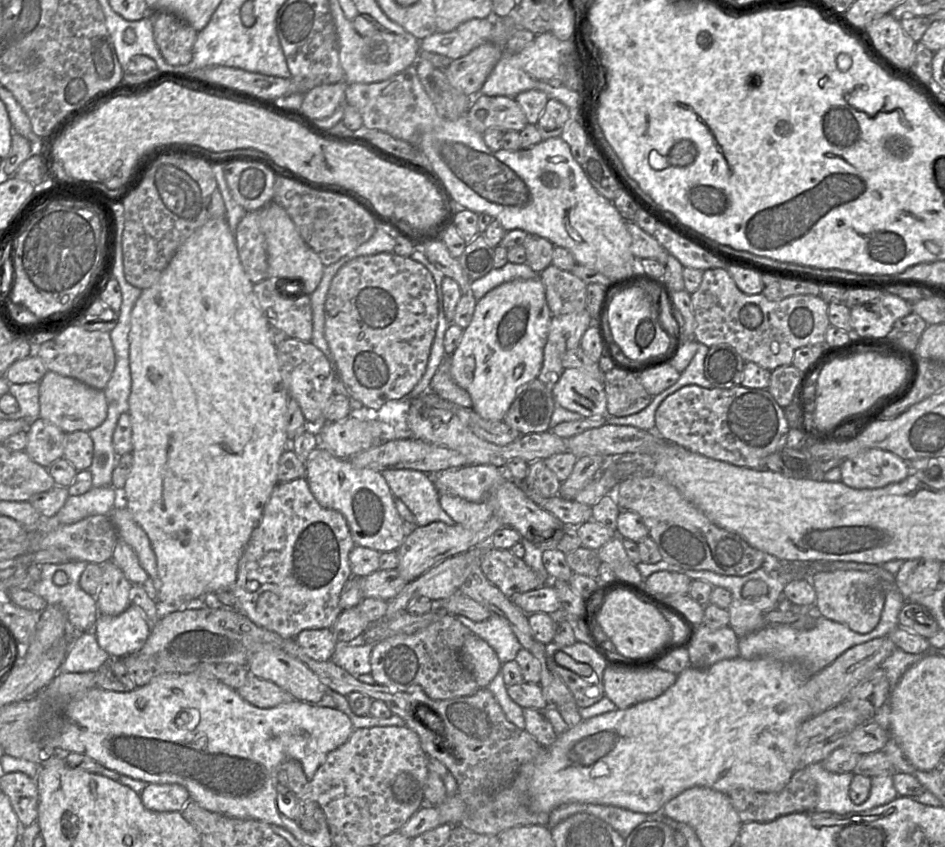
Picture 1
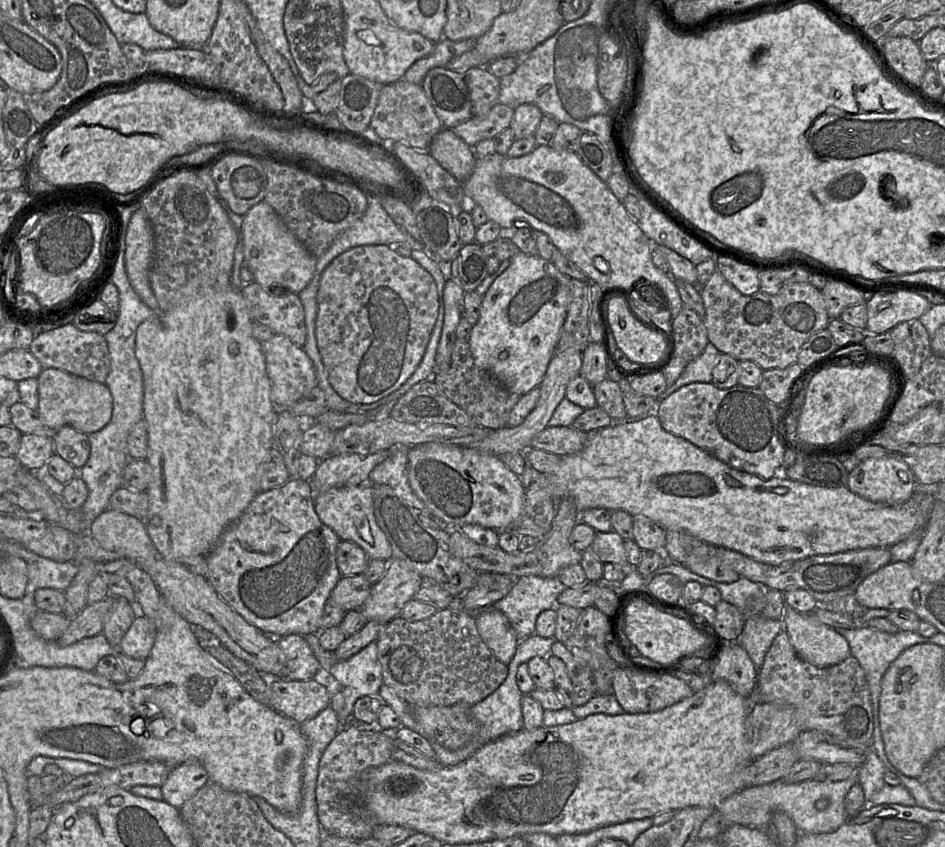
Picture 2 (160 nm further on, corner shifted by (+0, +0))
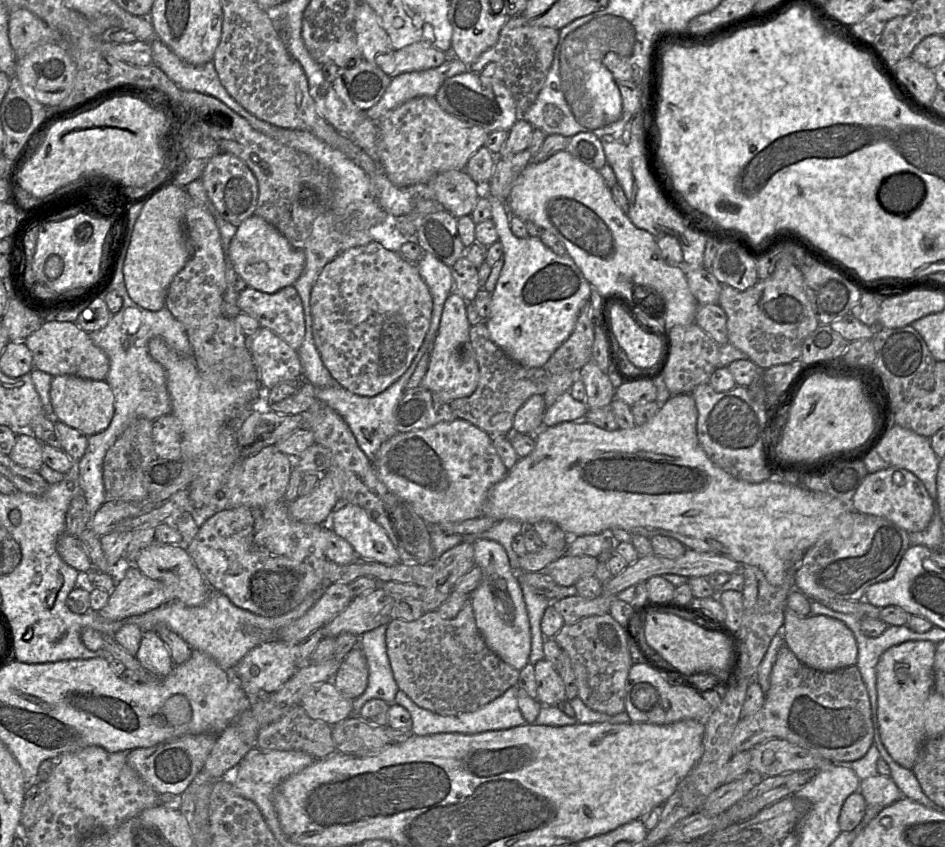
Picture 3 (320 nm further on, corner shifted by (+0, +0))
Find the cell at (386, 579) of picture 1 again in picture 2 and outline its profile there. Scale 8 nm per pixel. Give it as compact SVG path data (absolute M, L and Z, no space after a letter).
M364 574L342 576L332 590L330 601L346 612L360 609L372 586Z

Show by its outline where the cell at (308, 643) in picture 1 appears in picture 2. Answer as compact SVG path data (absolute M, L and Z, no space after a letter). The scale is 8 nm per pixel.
M289 634L279 639L278 645L284 656L283 678L311 680L320 669L306 638L301 634Z

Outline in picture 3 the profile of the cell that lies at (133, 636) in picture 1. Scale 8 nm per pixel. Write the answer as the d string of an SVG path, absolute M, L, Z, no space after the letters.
M153 630L143 631L135 657L146 670L157 677L167 676L175 665L166 644Z

